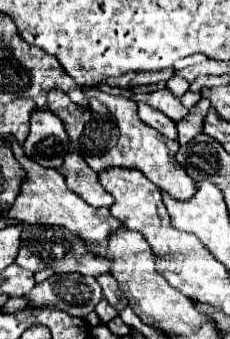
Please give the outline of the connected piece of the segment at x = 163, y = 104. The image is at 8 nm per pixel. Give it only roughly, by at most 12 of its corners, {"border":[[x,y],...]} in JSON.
{"border":[[168,88],[136,94],[132,100],[164,112],[174,122],[188,114]]}

